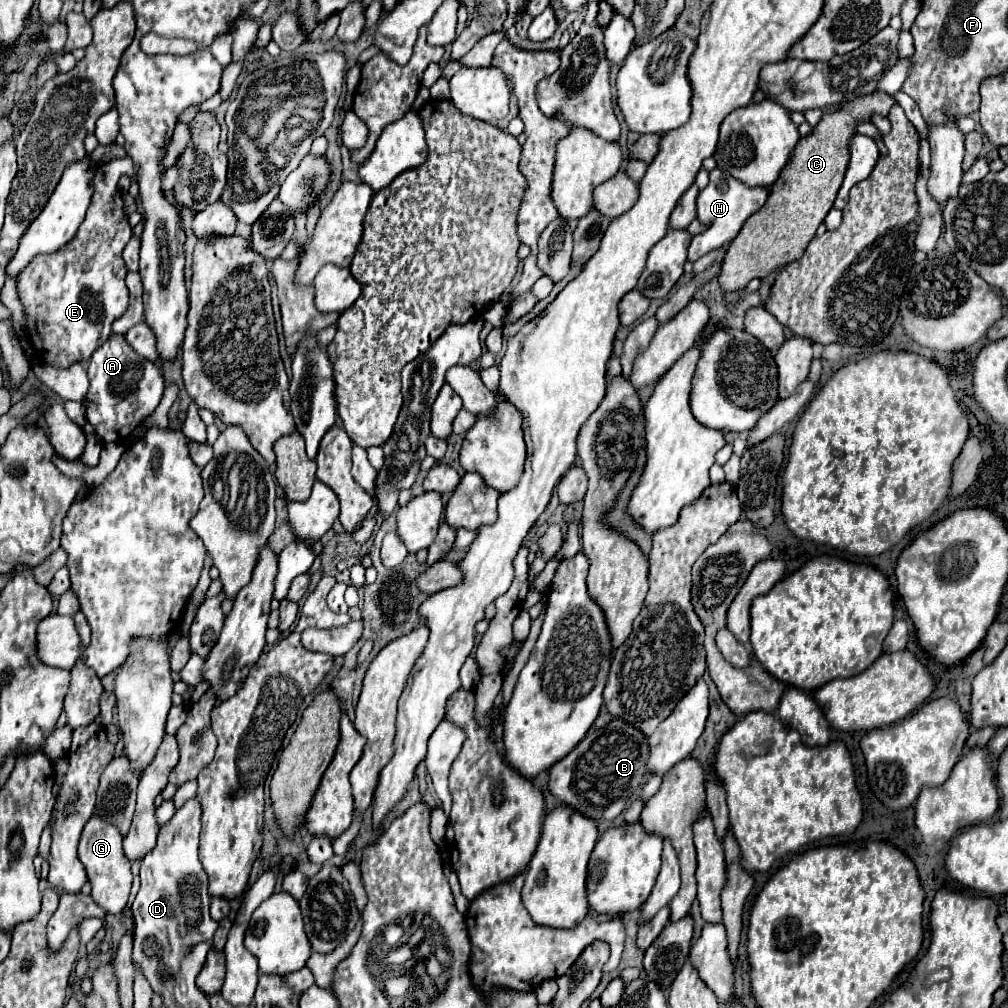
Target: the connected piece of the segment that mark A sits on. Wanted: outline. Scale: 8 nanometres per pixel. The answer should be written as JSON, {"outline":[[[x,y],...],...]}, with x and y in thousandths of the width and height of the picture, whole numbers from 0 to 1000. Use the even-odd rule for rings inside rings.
{"outline":[[[109,332],[109,336],[93,348],[87,362],[89,386],[83,396],[85,416],[95,426],[101,439],[117,439],[157,404],[163,390],[163,374],[155,360],[139,354],[131,344],[127,344],[121,332]]]}

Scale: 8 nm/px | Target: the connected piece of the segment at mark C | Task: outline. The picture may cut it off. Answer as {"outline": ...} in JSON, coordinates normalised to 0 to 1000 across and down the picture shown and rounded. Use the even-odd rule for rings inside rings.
{"outline":[[[869,90],[865,94],[839,102],[835,110],[829,110],[825,114],[819,110],[808,132],[794,138],[788,148],[786,160],[776,168],[772,180],[766,184],[760,203],[738,221],[736,229],[722,245],[716,269],[712,273],[712,281],[718,289],[738,287],[744,277],[756,277],[766,269],[776,267],[778,263],[796,255],[804,237],[810,233],[812,223],[825,207],[829,191],[835,184],[843,156],[841,140],[849,132],[847,122],[863,120],[867,112],[881,114],[885,104],[885,94]]]}

